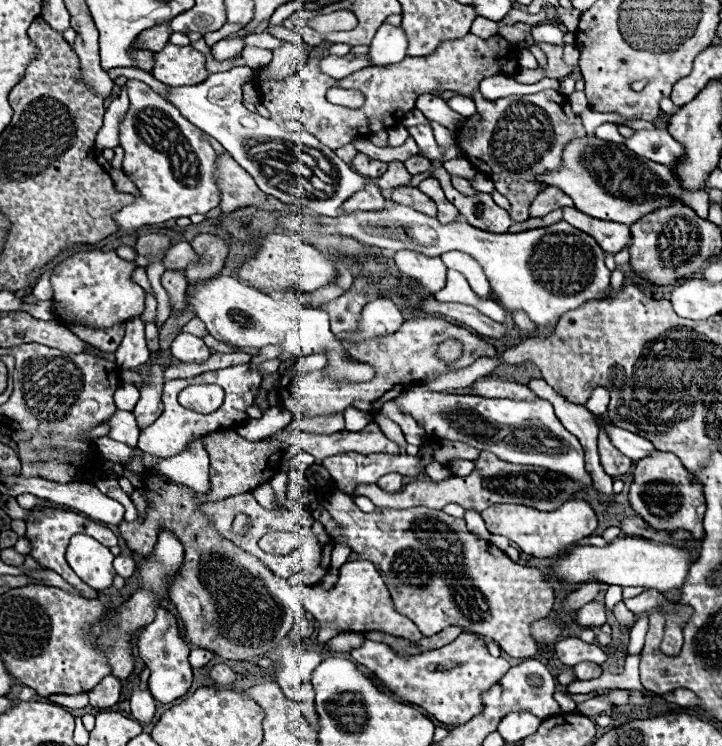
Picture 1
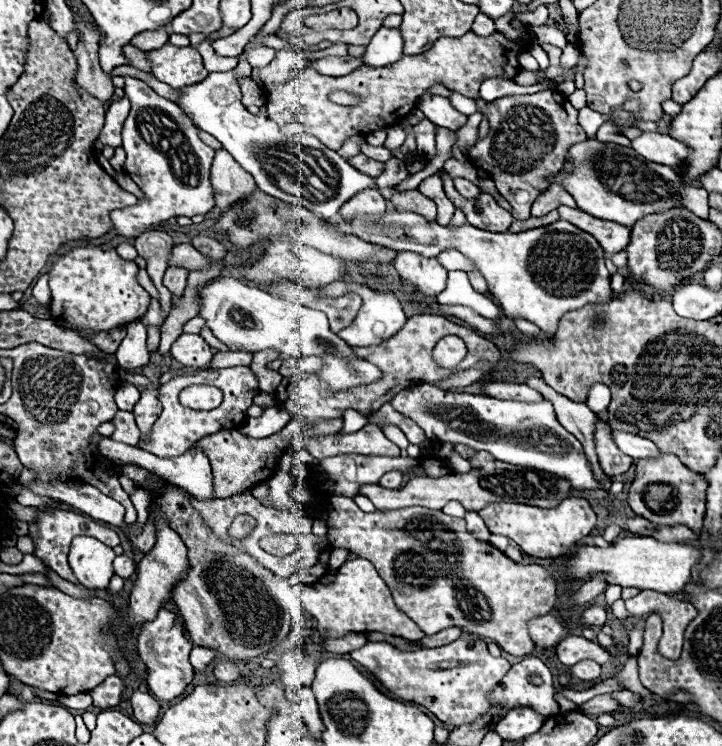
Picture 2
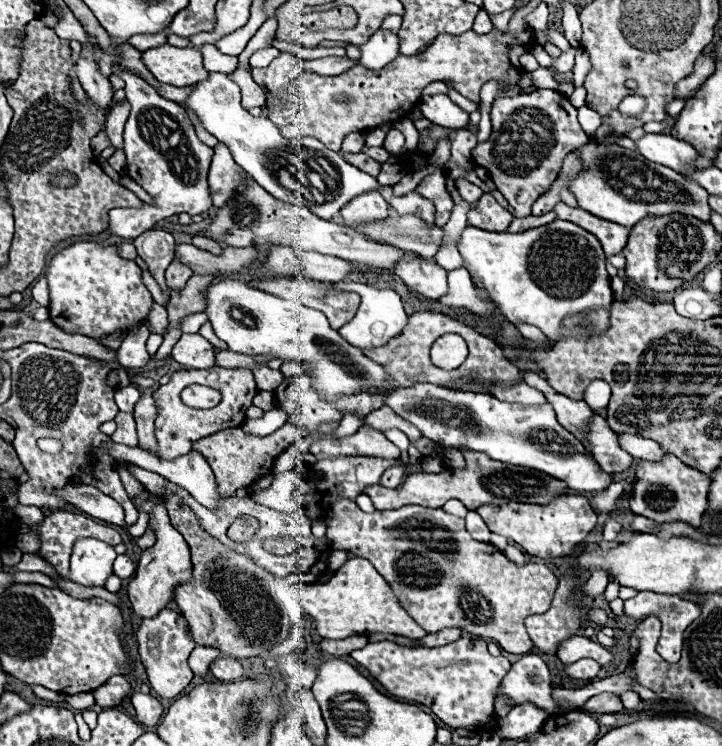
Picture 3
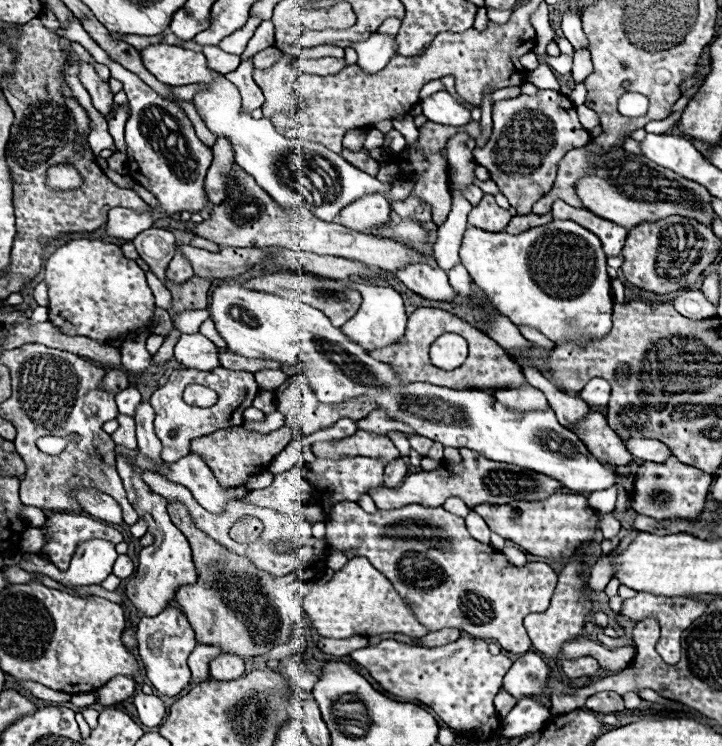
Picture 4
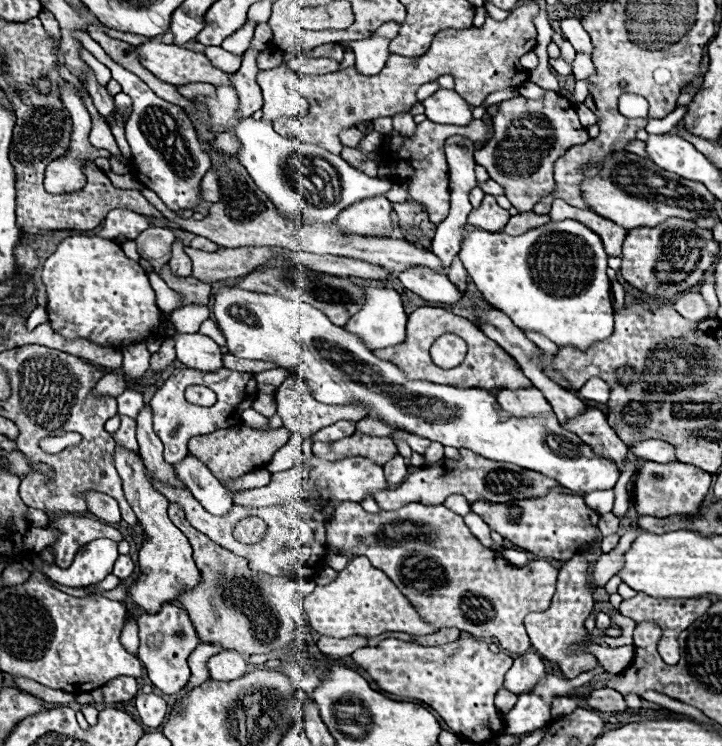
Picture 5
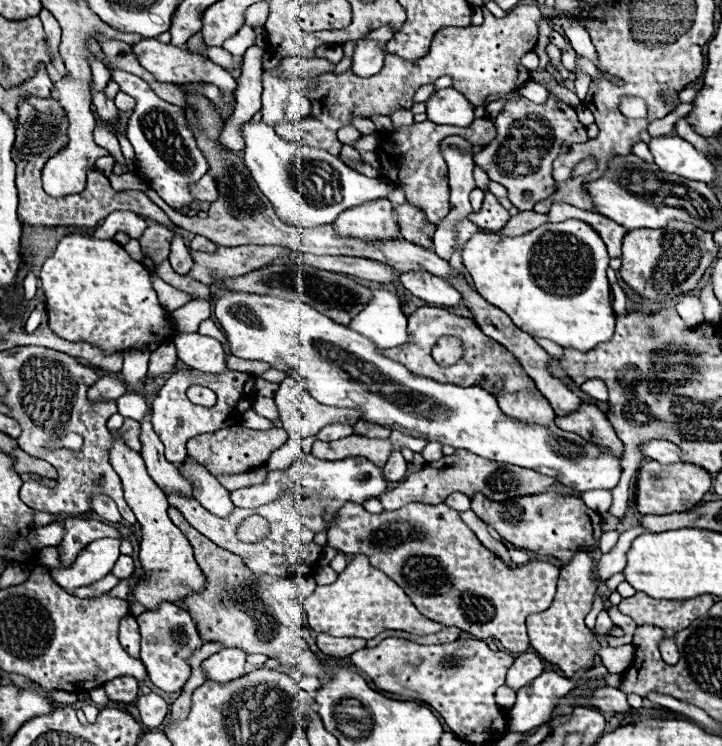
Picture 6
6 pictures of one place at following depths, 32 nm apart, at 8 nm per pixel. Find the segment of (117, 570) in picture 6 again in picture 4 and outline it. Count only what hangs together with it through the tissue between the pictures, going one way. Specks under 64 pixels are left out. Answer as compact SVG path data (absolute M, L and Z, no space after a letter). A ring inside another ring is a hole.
M120 554L118 560L116 560L116 564L114 564L114 574L118 578L128 578L128 576L132 576L132 572L134 572L132 560L126 554Z

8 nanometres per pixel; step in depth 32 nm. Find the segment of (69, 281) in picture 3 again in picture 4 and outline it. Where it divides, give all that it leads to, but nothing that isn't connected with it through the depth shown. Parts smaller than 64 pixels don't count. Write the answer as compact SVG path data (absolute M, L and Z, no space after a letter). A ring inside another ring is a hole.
M70 240L62 248L58 248L44 264L44 280L48 284L50 296L50 322L68 336L88 336L98 342L106 342L108 338L128 338L148 328L154 314L154 296L146 284L144 270L134 262L122 256L116 244L106 244L102 240Z

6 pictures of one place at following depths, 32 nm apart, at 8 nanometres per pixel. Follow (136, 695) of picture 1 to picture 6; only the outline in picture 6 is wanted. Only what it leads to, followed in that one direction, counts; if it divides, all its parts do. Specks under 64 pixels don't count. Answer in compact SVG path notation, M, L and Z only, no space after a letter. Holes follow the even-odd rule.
M140 694L136 698L136 706L140 710L142 724L148 728L158 728L168 714L168 704L156 694Z

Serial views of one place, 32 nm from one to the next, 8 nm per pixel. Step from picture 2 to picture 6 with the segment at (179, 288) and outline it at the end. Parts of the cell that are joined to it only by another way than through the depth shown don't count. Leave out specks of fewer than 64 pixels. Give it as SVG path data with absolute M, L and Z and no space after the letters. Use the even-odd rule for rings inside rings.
M174 236L172 250L170 250L170 264L176 274L186 276L192 270L192 256L188 254L188 248L184 246L184 240L180 236Z

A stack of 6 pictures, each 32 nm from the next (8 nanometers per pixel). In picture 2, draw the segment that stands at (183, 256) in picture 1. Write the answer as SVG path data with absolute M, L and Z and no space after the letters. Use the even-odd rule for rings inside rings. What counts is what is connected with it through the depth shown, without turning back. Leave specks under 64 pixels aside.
M188 242L184 244L176 244L170 252L170 260L168 260L168 266L182 266L182 268L204 268L204 266L210 266L210 260L196 252L196 248Z

